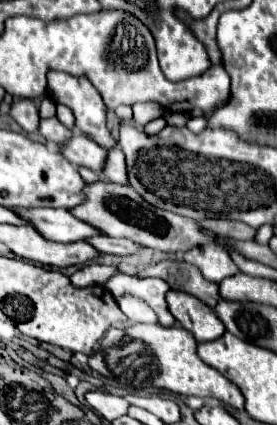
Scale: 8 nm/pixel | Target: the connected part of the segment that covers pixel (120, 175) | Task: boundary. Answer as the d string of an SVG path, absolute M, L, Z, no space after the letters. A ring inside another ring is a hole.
M119 148L109 150L107 154L107 166L103 166L103 176L111 182L127 184L127 170L125 170L125 156Z

